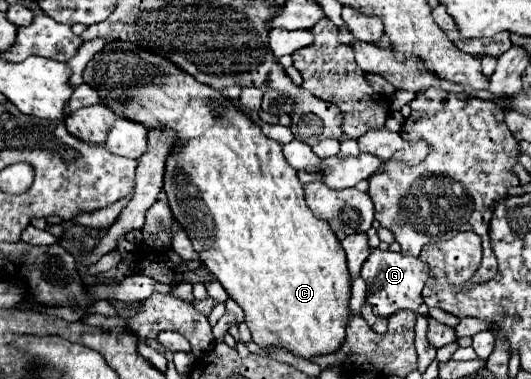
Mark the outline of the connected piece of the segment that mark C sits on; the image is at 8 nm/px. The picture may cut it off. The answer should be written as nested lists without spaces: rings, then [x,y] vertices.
[[[109,42],[103,50],[99,50],[93,60],[89,62],[89,66],[83,72],[85,84],[89,84],[91,88],[95,88],[101,96],[101,104],[105,104],[109,110],[113,110],[117,116],[143,124],[147,126],[147,130],[155,130],[155,128],[165,128],[165,130],[173,130],[177,134],[177,140],[167,156],[167,164],[165,164],[165,176],[163,176],[163,192],[167,194],[169,206],[173,216],[177,218],[177,222],[183,226],[183,230],[189,234],[193,248],[199,252],[201,262],[207,266],[207,270],[221,282],[221,286],[227,290],[229,298],[233,298],[245,312],[245,324],[249,326],[251,334],[253,334],[253,342],[257,342],[261,348],[265,346],[283,346],[291,352],[295,352],[297,356],[303,358],[311,358],[315,354],[329,354],[335,352],[343,340],[345,340],[345,326],[347,326],[347,310],[349,310],[349,298],[351,298],[351,278],[345,266],[345,252],[341,250],[341,244],[337,240],[337,236],[333,234],[333,230],[329,228],[329,224],[321,218],[317,218],[307,202],[305,202],[305,192],[303,192],[303,184],[297,178],[297,170],[293,166],[289,166],[289,162],[283,156],[281,144],[267,138],[261,132],[261,126],[257,122],[253,122],[231,98],[223,96],[219,90],[205,86],[201,82],[197,82],[191,74],[185,74],[177,64],[169,62],[169,58],[161,58],[159,54],[141,50],[141,46],[133,46],[131,42]]]

